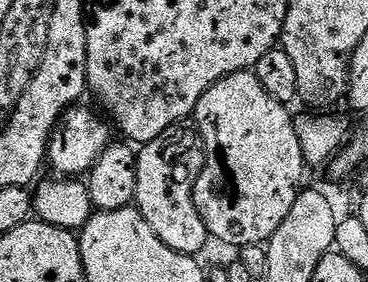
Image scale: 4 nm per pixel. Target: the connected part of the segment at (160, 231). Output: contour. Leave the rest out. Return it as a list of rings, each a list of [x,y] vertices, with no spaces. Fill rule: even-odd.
[[[179,125],[169,127],[160,137],[156,137],[151,143],[145,144],[137,152],[138,156],[138,184],[136,185],[136,206],[141,211],[144,221],[152,225],[156,237],[164,241],[173,251],[179,251],[185,255],[197,256],[198,251],[206,247],[208,232],[206,224],[201,220],[194,204],[194,189],[197,179],[202,177],[202,168],[206,165],[206,151],[203,147],[201,135],[194,125]]]

